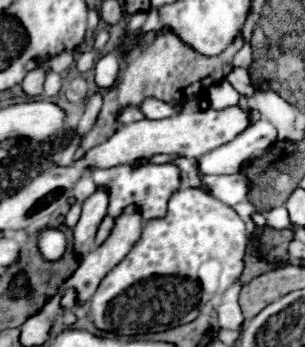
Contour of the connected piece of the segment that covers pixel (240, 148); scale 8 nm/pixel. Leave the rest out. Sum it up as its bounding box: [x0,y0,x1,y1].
[198,119,278,175]

